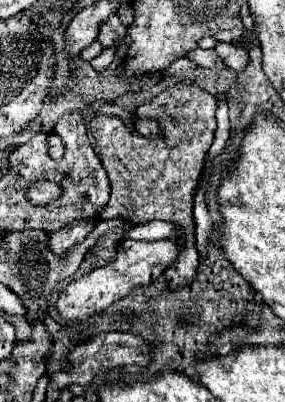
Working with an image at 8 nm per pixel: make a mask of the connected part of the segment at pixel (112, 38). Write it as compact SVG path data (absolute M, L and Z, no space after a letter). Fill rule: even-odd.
M110 16L110 20L100 26L98 40L102 42L104 48L112 48L112 46L118 48L118 44L124 40L126 34L128 34L128 32L126 32L126 28L120 24L118 16Z

